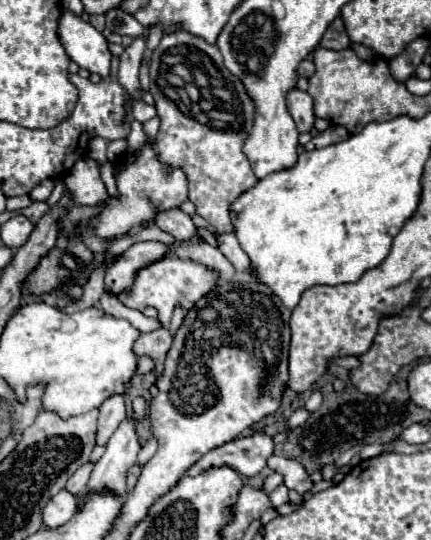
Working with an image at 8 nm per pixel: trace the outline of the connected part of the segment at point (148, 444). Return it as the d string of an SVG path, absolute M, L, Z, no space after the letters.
M150 437L148 441L142 443L142 449L140 449L140 453L138 453L138 465L144 465L154 453L156 453L156 439Z

